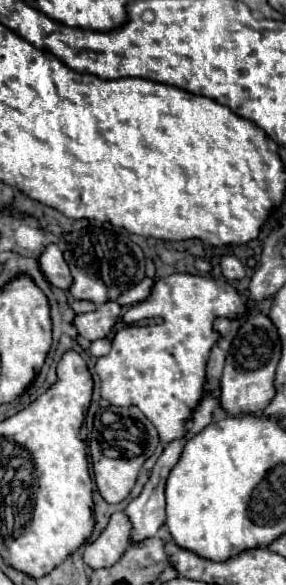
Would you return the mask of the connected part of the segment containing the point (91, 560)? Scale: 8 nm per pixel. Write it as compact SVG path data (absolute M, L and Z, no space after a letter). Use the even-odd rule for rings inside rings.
M117 511L111 515L109 525L99 535L99 539L85 547L83 561L91 569L111 567L121 559L127 547L129 547L129 519L125 517L125 513Z

